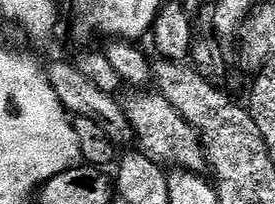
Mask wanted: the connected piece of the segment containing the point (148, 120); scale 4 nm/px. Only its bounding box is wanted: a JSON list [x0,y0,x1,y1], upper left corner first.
[120,91,206,173]

